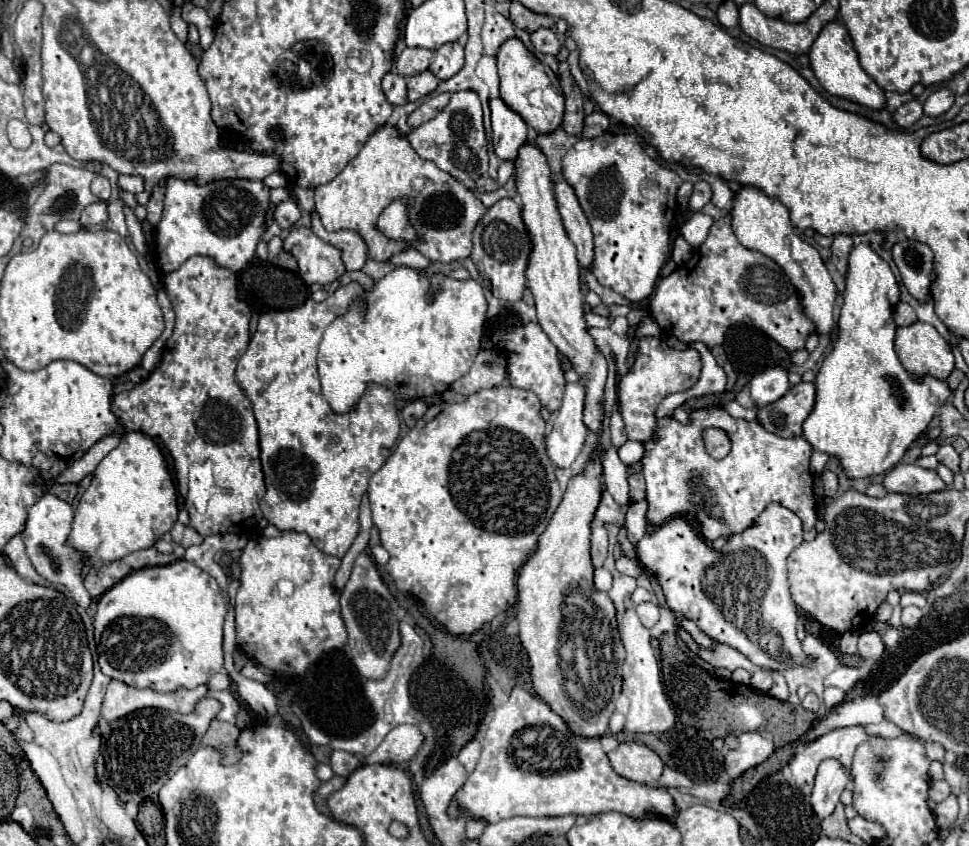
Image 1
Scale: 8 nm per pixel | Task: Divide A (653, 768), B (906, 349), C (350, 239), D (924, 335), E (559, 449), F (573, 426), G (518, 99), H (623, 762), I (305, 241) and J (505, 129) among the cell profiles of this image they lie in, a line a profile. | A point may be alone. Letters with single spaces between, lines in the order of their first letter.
A H
B D
C
E F
G
I
J

